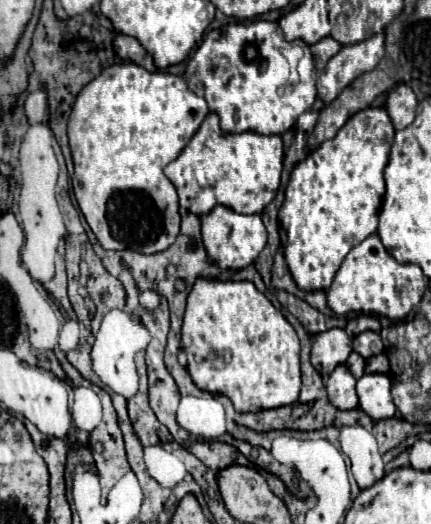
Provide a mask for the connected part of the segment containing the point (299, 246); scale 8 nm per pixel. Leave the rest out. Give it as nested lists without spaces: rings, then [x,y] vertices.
[[[366,108],[356,112],[356,116],[352,116],[332,140],[322,142],[316,150],[312,150],[302,162],[294,166],[286,188],[284,204],[278,212],[278,224],[280,224],[280,242],[284,248],[284,258],[300,290],[328,290],[334,280],[334,274],[338,272],[348,252],[354,246],[358,246],[364,238],[376,232],[378,212],[384,196],[382,172],[388,162],[392,136],[394,128],[392,122],[388,120],[386,110]]]

